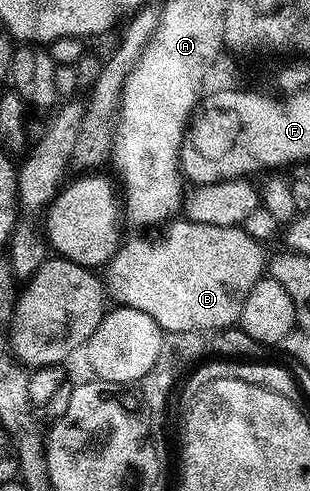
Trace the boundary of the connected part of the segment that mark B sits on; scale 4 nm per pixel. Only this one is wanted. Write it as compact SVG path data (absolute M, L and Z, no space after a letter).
M175 220L167 228L160 236L159 242L154 242L151 238L131 238L120 245L114 256L105 264L106 297L110 301L112 298L112 303L137 308L137 312L153 316L153 320L157 320L157 324L168 334L194 330L223 332L234 327L242 319L243 305L253 284L257 284L257 280L264 277L264 247L254 242L239 226Z

